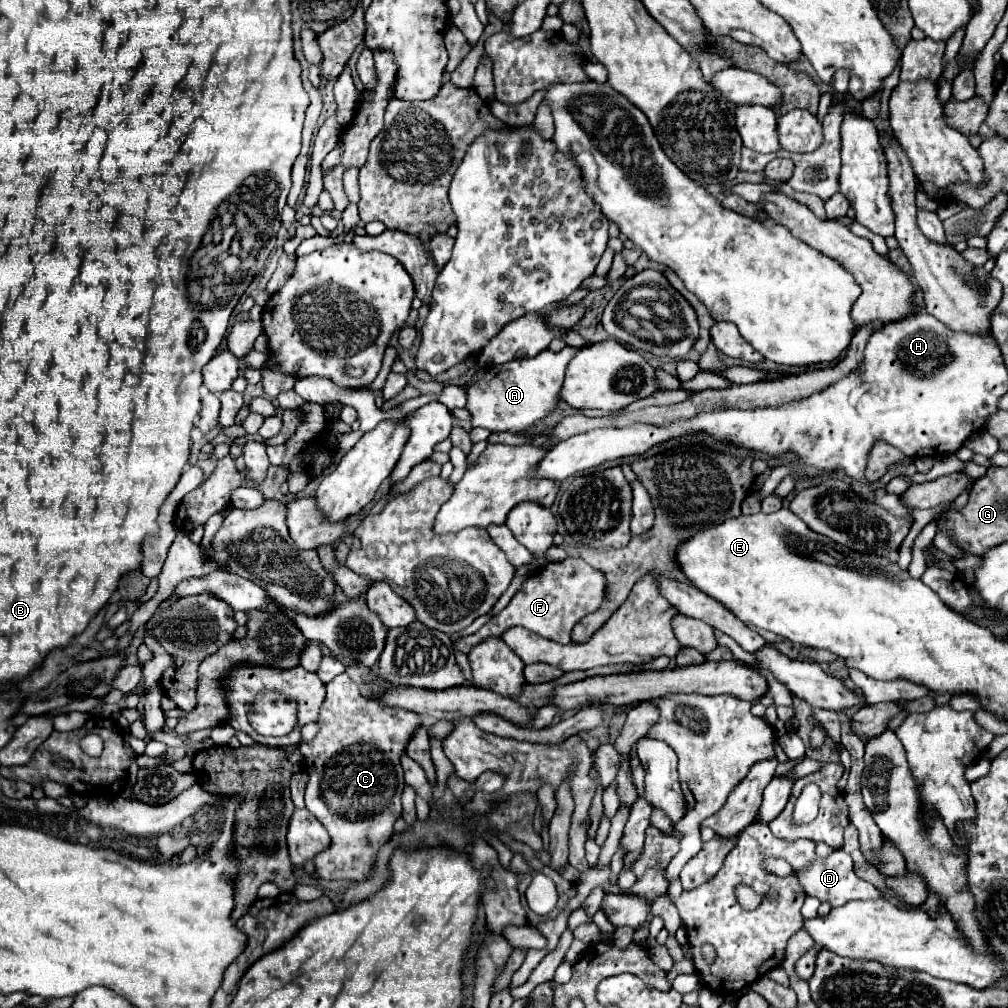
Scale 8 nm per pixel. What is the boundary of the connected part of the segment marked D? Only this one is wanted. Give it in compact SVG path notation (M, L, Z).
M834 850L828 858L816 858L806 868L800 868L798 882L802 884L806 896L814 896L820 902L828 902L832 908L838 908L850 900L870 900L880 896L880 892L870 882L864 882L854 874L852 858L844 850Z

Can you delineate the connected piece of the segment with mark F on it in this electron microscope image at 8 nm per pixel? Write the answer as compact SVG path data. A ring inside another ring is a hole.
M566 558L564 562L546 564L544 568L536 570L526 578L526 582L520 586L510 604L500 614L490 618L490 622L484 624L476 634L454 642L454 650L468 654L474 644L480 644L490 636L502 638L502 632L506 632L506 628L512 626L524 626L558 644L568 644L572 626L602 604L604 590L606 590L604 574L588 566L582 558Z

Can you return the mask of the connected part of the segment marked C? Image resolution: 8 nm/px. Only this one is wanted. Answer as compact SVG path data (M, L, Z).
M340 674L326 684L326 700L316 722L320 730L314 740L300 744L304 770L310 774L306 786L306 808L324 824L332 838L330 848L314 858L316 874L324 880L364 882L376 864L378 848L390 840L392 826L402 814L400 796L404 788L404 772L400 758L414 732L422 726L422 718L410 710L392 708L368 698L362 688L348 678L348 674Z

